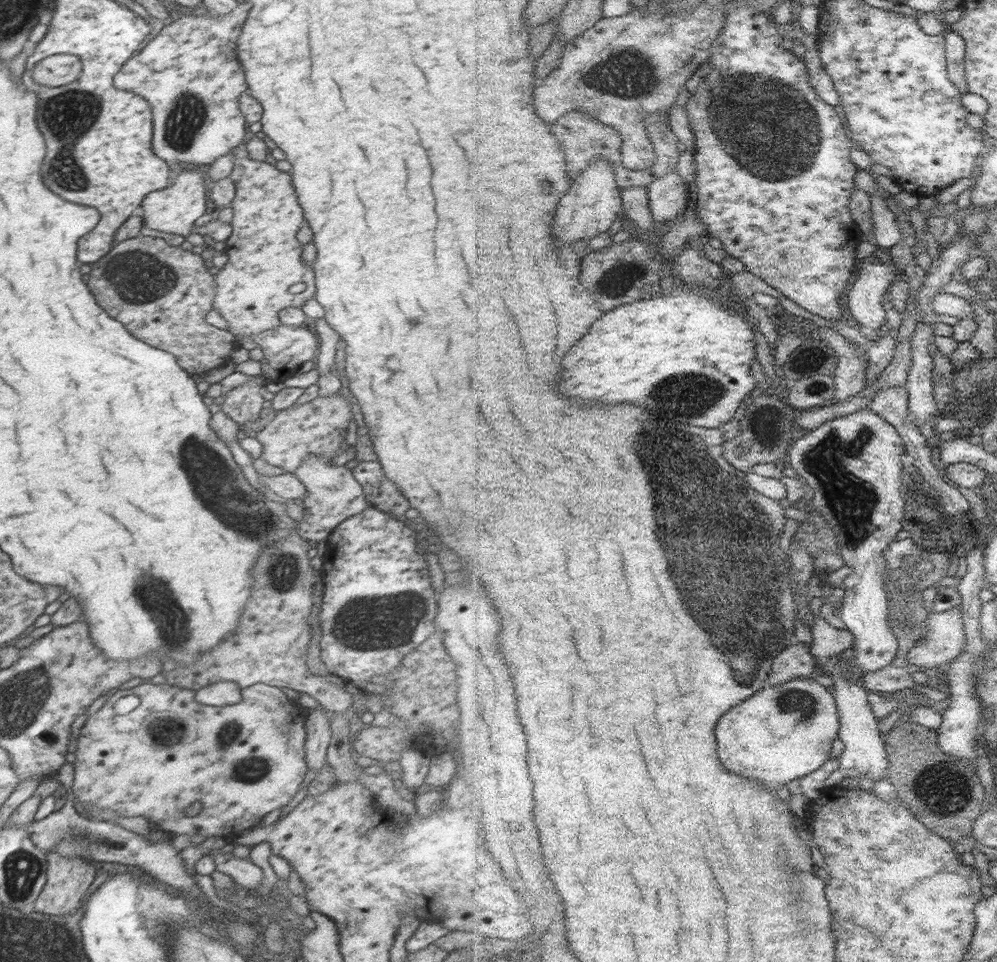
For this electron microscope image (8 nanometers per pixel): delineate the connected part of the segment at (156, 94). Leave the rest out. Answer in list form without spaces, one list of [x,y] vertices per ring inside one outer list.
[[[238,4],[238,14],[182,15],[166,25],[114,76],[118,90],[128,90],[150,102],[154,118],[152,150],[168,164],[210,166],[244,140],[246,119],[240,111],[239,96],[247,92],[248,86],[232,44],[248,10],[248,4]]]

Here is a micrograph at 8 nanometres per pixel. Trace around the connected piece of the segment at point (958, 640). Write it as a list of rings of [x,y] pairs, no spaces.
[[[960,605],[946,612],[929,613],[926,620],[929,635],[928,637],[914,635],[916,644],[908,653],[911,665],[932,672],[940,664],[952,662],[966,644],[962,617]]]

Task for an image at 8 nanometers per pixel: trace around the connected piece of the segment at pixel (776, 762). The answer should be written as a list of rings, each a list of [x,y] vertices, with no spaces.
[[[797,678],[784,684],[769,681],[758,694],[730,710],[718,726],[719,754],[730,772],[775,787],[790,784],[792,780],[820,770],[831,759],[839,736],[841,710],[836,694],[812,678]]]

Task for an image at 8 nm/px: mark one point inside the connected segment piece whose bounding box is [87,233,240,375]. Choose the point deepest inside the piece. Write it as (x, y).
(161, 293)

